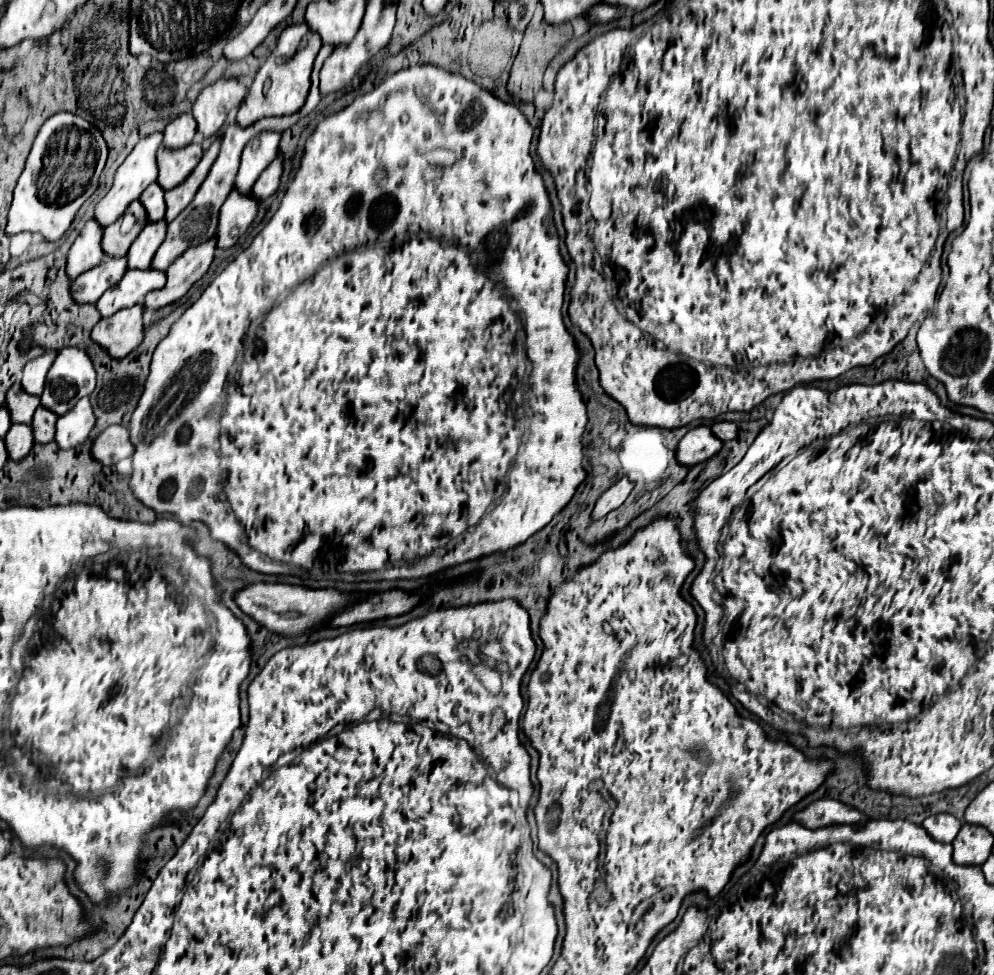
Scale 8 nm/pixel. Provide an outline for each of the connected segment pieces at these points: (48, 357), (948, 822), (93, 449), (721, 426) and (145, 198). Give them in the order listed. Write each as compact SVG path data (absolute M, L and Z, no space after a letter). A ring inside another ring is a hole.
M44 352L42 356L30 360L24 370L22 370L22 378L20 384L24 388L24 392L28 392L30 396L40 396L40 392L44 390L44 380L46 380L46 372L52 366L56 358L56 352Z
M936 814L924 820L924 830L938 842L952 842L962 826L960 820L956 820L954 816L948 814Z
M122 426L106 428L96 436L96 440L92 440L90 446L90 456L104 466L114 466L122 458L132 456L132 452L134 448L128 442L128 432Z
M716 422L710 428L712 428L712 434L722 442L730 442L738 436L738 426L734 422Z
M154 182L150 184L142 196L140 196L140 204L144 206L146 210L146 216L148 216L148 222L156 222L156 220L162 220L164 218L164 190Z

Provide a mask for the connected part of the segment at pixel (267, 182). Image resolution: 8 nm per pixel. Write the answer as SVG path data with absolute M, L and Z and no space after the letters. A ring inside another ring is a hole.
M276 158L276 160L272 160L272 164L260 174L260 178L256 180L256 184L254 184L254 188L252 188L250 194L252 194L256 200L268 198L270 194L276 192L278 184L280 184L280 176L282 176L282 158Z

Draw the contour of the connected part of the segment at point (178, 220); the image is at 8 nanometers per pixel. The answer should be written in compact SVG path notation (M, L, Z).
M324 44L322 50L320 50L320 54L316 56L314 72L312 72L312 88L310 88L308 100L306 100L306 104L304 104L296 114L292 114L292 116L284 116L284 118L262 118L262 120L254 122L254 124L248 126L248 128L242 128L242 126L238 126L238 124L232 124L232 126L228 126L228 128L224 130L224 134L222 134L222 142L220 142L218 158L214 160L210 172L208 172L206 180L202 182L200 190L196 192L194 200L192 200L192 202L190 202L190 204L188 204L188 206L186 206L186 208L184 208L184 210L170 222L170 224L168 224L166 238L164 238L162 246L156 250L156 256L152 258L152 264L150 264L152 270L166 270L166 268L168 268L180 254L184 254L190 246L198 246L198 244L202 244L202 242L206 242L206 240L210 240L210 238L214 236L214 232L216 232L216 224L218 224L218 212L220 212L220 206L224 204L224 200L228 198L228 192L232 190L232 182L234 182L234 176L236 176L238 166L240 166L240 154L242 154L244 144L246 144L248 140L252 140L252 136L256 136L256 134L260 134L260 132L266 132L266 130L270 130L270 132L284 132L284 130L288 130L290 126L294 126L300 118L308 116L308 114L318 106L318 102L320 102L320 92L318 92L318 72L320 72L324 60L332 54L332 50L334 50L334 46Z

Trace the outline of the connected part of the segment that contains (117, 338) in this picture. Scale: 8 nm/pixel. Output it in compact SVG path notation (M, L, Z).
M140 304L120 310L114 316L100 320L92 328L92 340L104 348L112 358L124 358L144 338L142 326L144 308Z

